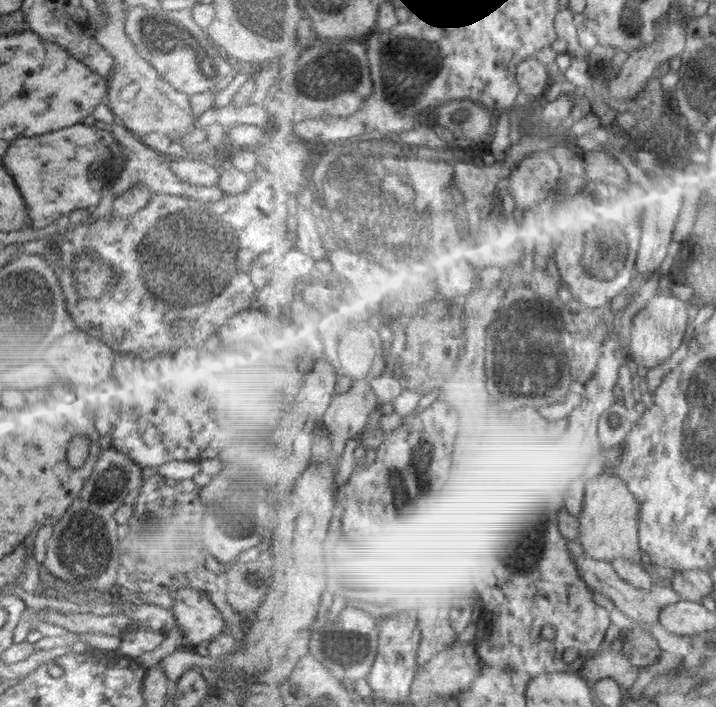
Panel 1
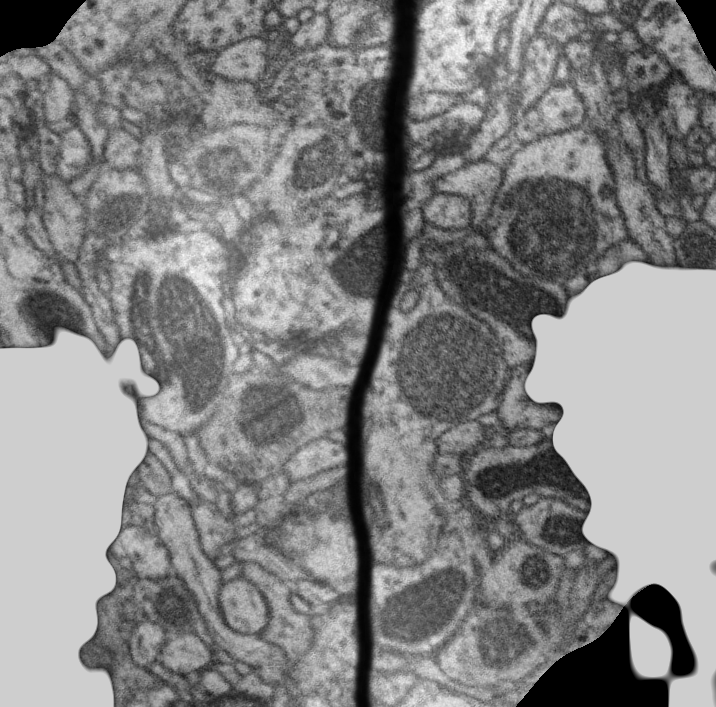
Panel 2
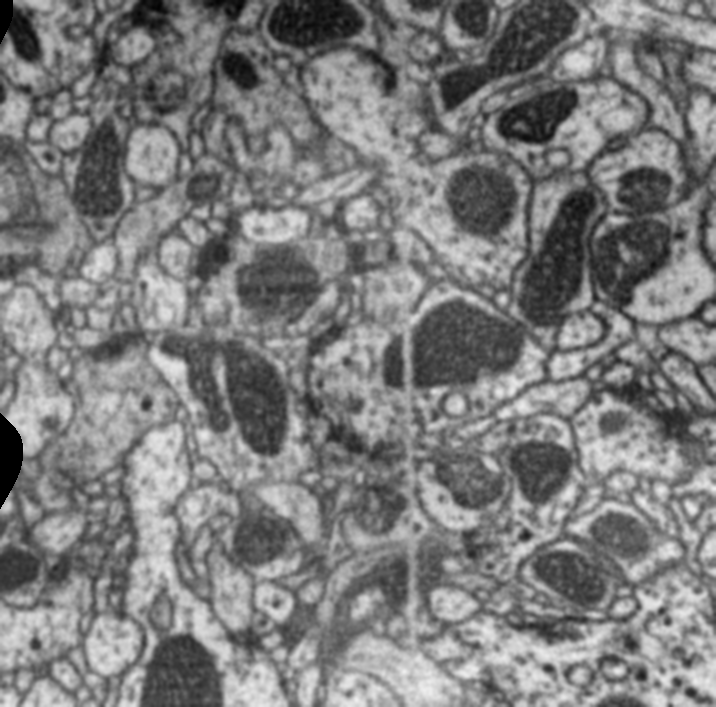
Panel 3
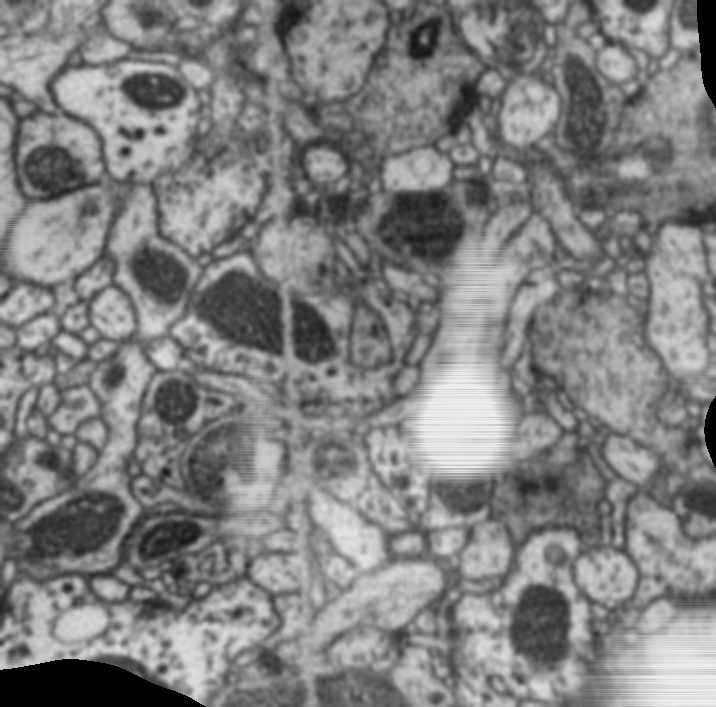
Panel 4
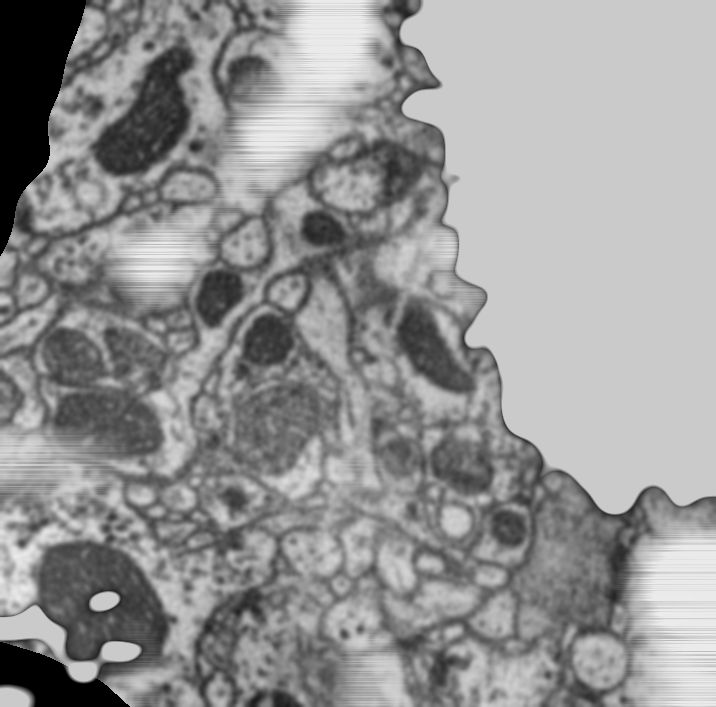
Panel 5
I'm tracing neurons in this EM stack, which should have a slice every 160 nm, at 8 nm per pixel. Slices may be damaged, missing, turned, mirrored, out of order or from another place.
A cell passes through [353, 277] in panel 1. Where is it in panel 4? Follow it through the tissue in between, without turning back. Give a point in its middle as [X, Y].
[425, 170]

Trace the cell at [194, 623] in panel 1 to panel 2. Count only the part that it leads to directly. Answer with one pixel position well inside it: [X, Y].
[243, 60]

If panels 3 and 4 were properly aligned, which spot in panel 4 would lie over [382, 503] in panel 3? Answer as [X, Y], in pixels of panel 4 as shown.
[324, 461]

